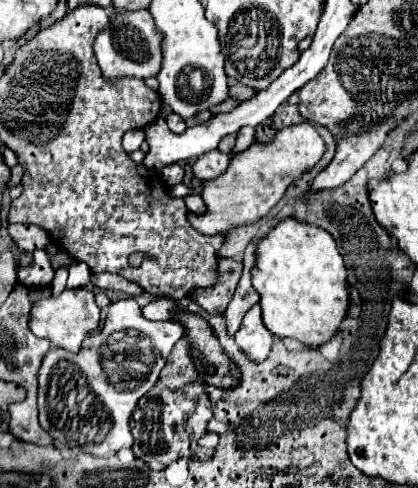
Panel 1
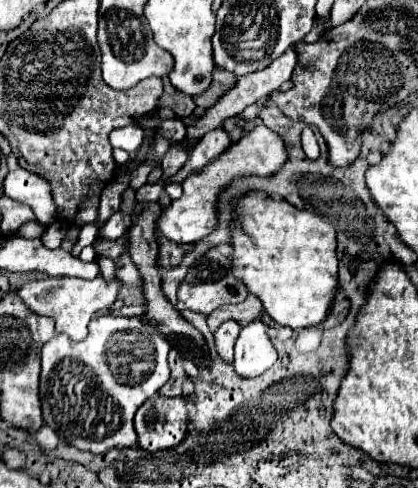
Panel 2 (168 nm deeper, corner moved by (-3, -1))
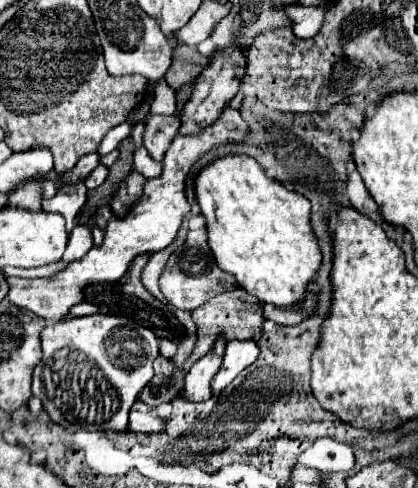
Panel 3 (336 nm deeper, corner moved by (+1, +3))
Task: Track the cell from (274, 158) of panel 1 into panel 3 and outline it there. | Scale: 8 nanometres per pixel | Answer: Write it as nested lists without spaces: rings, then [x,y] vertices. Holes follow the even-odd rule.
[[[228,107],[222,113],[222,117],[210,129],[206,129],[206,133],[200,133],[198,137],[178,135],[172,141],[172,145],[162,161],[162,167],[164,167],[162,175],[158,179],[146,181],[142,199],[128,211],[128,215],[124,219],[118,219],[118,217],[110,219],[108,229],[104,233],[102,247],[92,247],[82,259],[66,265],[66,269],[58,271],[56,275],[52,275],[48,279],[8,277],[8,285],[10,285],[8,299],[14,305],[36,313],[38,317],[42,317],[50,323],[66,321],[70,309],[84,301],[84,289],[88,285],[118,281],[120,277],[124,277],[124,273],[128,271],[128,265],[132,263],[132,259],[136,255],[162,251],[176,239],[176,235],[182,227],[182,219],[190,213],[190,203],[186,199],[186,177],[190,173],[190,167],[200,159],[200,155],[204,155],[212,147],[230,143],[230,141],[232,143],[246,141],[248,133],[250,133],[250,127],[242,119],[240,111],[234,111]]]

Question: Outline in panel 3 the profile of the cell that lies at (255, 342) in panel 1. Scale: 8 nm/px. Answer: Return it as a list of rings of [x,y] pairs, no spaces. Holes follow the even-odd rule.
[[[254,339],[230,341],[226,345],[222,367],[220,367],[218,375],[214,377],[214,385],[212,385],[214,395],[218,395],[228,383],[232,383],[236,379],[236,375],[240,375],[246,367],[250,367],[258,357],[260,357],[260,347]]]

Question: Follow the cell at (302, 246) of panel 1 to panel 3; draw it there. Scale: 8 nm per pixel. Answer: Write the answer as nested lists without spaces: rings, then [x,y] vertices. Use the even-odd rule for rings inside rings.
[[[228,155],[210,163],[200,171],[194,185],[202,215],[208,221],[208,243],[218,267],[234,275],[238,285],[244,287],[246,293],[258,297],[262,303],[272,303],[274,307],[282,309],[300,303],[308,291],[310,281],[322,265],[318,237],[310,225],[310,201],[266,177],[262,167],[246,155]]]

